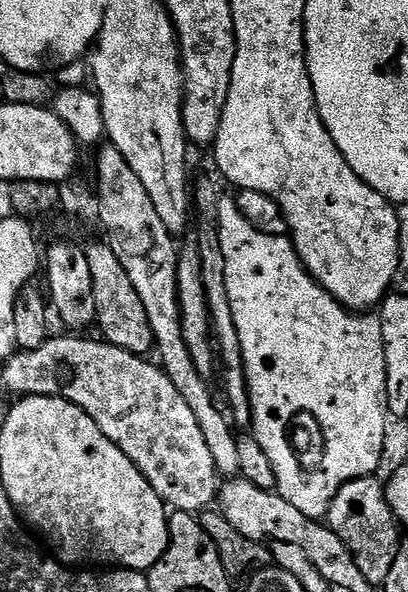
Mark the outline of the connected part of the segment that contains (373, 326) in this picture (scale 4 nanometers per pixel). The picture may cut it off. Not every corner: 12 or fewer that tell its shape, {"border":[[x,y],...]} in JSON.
{"border":[[233,195],[252,434],[321,521],[386,448],[382,321]]}

